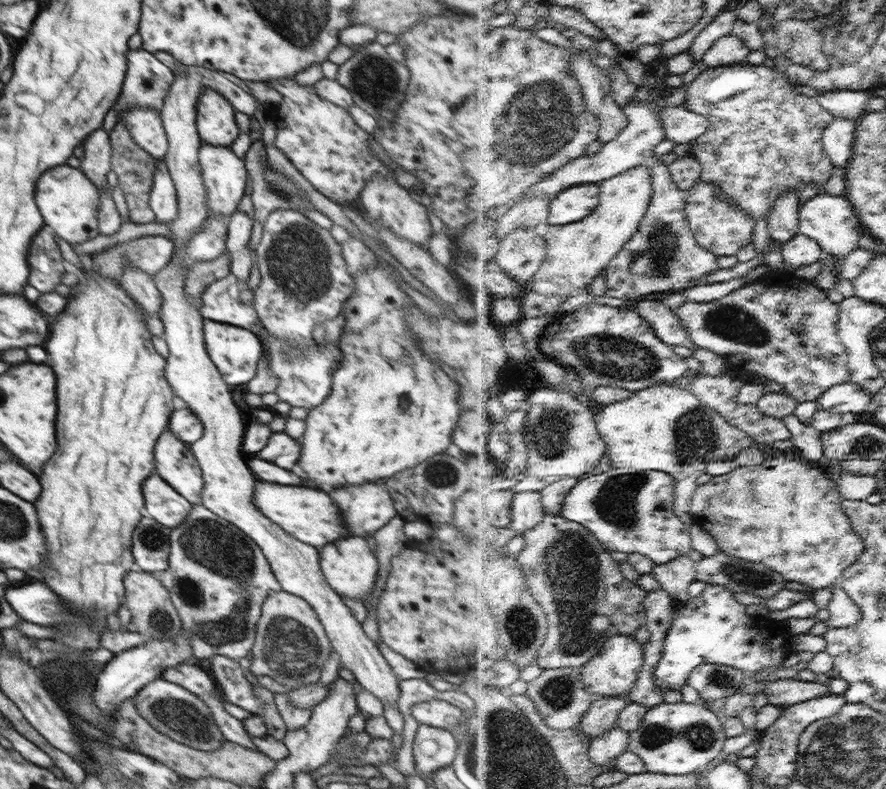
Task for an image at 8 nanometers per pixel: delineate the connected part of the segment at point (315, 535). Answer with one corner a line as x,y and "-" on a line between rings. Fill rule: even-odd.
257,480
255,484
255,506
272,523
280,526
292,537
312,547
325,546
335,541
350,538
337,502
327,490
310,487
283,486

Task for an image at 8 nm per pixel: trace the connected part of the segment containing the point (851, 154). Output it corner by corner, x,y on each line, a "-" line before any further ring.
836,117
824,135
824,145
835,165
847,168
855,157
859,120

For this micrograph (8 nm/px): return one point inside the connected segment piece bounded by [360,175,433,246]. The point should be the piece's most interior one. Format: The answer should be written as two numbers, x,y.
391,205

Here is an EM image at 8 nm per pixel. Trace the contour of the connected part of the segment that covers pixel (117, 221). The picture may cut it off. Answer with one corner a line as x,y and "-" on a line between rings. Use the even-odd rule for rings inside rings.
108,171
106,175
106,187
99,189
100,194
100,211
98,211
98,230
99,234
110,236
118,232
120,226
123,224
123,219
120,218
114,200
112,199
112,192
116,186
119,186
118,176
113,171

